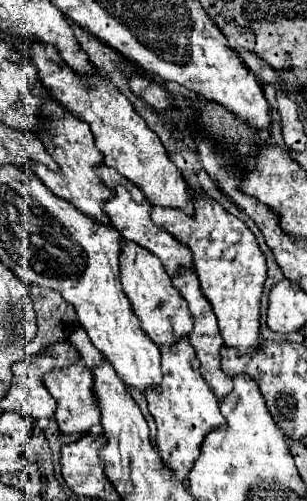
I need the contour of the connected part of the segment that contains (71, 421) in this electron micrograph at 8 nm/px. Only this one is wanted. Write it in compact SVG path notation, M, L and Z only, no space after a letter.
M71 365L63 369L53 369L49 375L45 375L45 387L57 401L55 421L59 429L67 435L81 435L89 433L95 425L99 425L101 411L97 409L97 401L93 401L93 373L91 369L83 365Z

